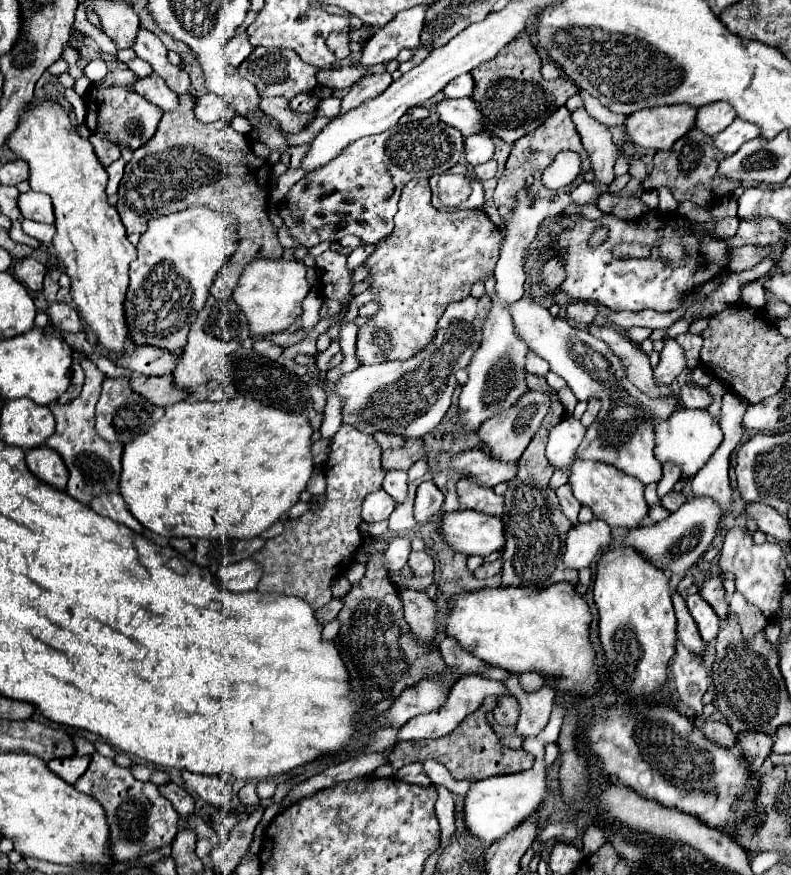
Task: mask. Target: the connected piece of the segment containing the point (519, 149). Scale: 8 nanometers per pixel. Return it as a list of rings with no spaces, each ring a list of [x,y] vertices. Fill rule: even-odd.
[[[560,106],[558,112],[554,112],[542,126],[538,126],[538,130],[534,130],[534,134],[528,134],[528,136],[524,136],[522,140],[516,140],[516,142],[514,142],[514,148],[512,148],[512,152],[510,152],[510,156],[508,156],[508,162],[506,162],[506,170],[504,170],[504,174],[502,174],[502,178],[498,180],[498,186],[496,186],[496,190],[494,190],[494,204],[496,204],[496,206],[506,206],[506,208],[510,208],[510,206],[512,206],[512,196],[514,196],[514,194],[518,192],[518,188],[522,188],[522,186],[526,186],[526,188],[530,190],[530,194],[536,196],[536,198],[552,196],[552,190],[548,190],[548,188],[538,180],[538,174],[554,160],[556,152],[560,152],[560,150],[564,150],[564,148],[572,148],[572,150],[580,152],[582,158],[584,158],[584,168],[582,168],[582,170],[584,170],[584,172],[590,170],[588,160],[586,160],[586,152],[584,152],[582,142],[580,142],[580,136],[578,136],[578,132],[576,132],[576,128],[574,128],[574,124],[572,124],[572,120],[570,120],[570,112],[568,112],[566,106]]]

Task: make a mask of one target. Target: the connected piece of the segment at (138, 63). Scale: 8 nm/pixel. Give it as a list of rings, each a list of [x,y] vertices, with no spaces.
[[[138,57],[134,58],[134,60],[130,60],[126,66],[128,66],[128,68],[130,68],[134,74],[138,74],[140,78],[144,78],[144,76],[150,76],[150,74],[154,72],[147,62]]]

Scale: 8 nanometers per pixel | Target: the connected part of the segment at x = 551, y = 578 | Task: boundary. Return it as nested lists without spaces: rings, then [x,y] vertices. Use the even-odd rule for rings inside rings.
[[[552,394],[552,406],[546,418],[542,420],[540,430],[534,434],[528,450],[518,460],[518,474],[508,482],[508,490],[504,494],[504,532],[506,532],[506,546],[502,554],[502,584],[504,586],[518,586],[518,588],[548,588],[556,582],[570,582],[578,584],[578,572],[568,570],[562,564],[564,556],[564,540],[566,532],[572,528],[572,522],[562,514],[556,492],[548,488],[548,480],[554,468],[548,464],[544,448],[548,442],[548,432],[564,418],[564,406]]]

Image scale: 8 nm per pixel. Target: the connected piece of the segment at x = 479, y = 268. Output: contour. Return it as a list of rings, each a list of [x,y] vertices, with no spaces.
[[[412,180],[406,184],[406,188],[402,190],[402,198],[398,202],[398,212],[394,216],[394,230],[388,238],[384,238],[382,242],[374,244],[376,250],[366,258],[364,266],[368,268],[368,280],[370,280],[370,288],[378,288],[378,294],[376,294],[376,302],[380,304],[380,310],[376,314],[370,316],[370,322],[366,322],[360,330],[358,330],[358,342],[356,342],[356,356],[362,364],[380,364],[380,362],[386,362],[386,360],[406,360],[410,356],[414,356],[418,350],[422,350],[434,336],[436,332],[436,322],[440,320],[440,316],[444,314],[446,306],[454,300],[462,300],[462,298],[468,298],[470,296],[470,288],[476,284],[476,282],[486,282],[486,278],[494,276],[494,266],[498,262],[498,254],[500,254],[500,244],[502,244],[502,236],[500,236],[500,230],[498,226],[494,226],[490,222],[490,218],[482,212],[482,210],[456,210],[456,212],[438,212],[432,204],[430,204],[430,186],[428,186],[428,180]]]

